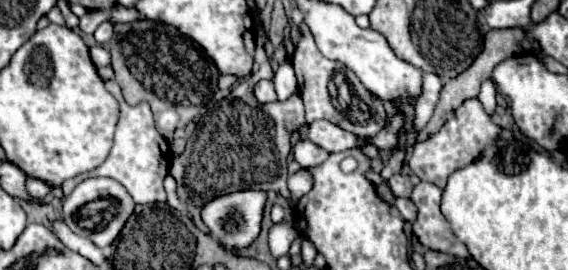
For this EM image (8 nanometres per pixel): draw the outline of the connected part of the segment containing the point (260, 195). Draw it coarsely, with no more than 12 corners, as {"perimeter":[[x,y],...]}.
{"perimeter":[[266,191],[214,197],[200,207],[210,237],[248,249],[260,235]]}

